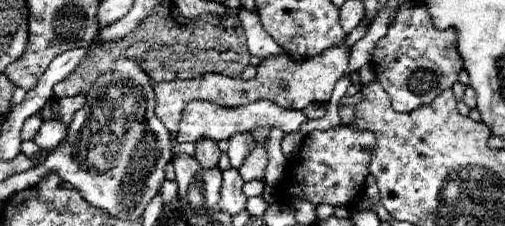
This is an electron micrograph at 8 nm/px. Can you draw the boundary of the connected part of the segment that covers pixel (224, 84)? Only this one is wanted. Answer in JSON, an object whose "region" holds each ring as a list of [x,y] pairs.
{"region":[[[345,42],[335,48],[327,48],[323,54],[307,58],[307,60],[293,60],[289,54],[279,56],[267,56],[257,66],[257,76],[253,80],[241,80],[241,78],[227,78],[223,74],[205,74],[203,78],[195,80],[171,80],[171,82],[159,82],[155,84],[157,94],[157,108],[155,114],[161,118],[161,122],[171,132],[171,140],[175,140],[179,132],[179,120],[181,114],[191,100],[207,100],[223,108],[237,108],[245,106],[257,100],[271,100],[281,108],[289,110],[303,110],[307,104],[313,102],[327,102],[333,94],[335,82],[345,74],[349,62],[349,48]]]}

